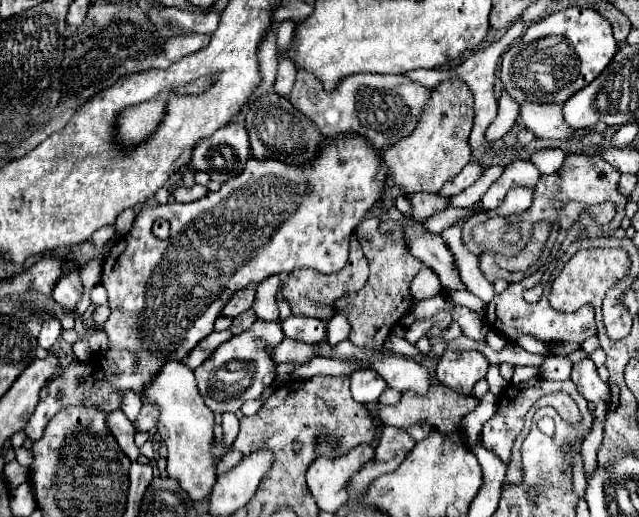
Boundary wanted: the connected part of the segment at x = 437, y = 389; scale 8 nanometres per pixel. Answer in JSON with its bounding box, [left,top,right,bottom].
[378,381,480,435]

